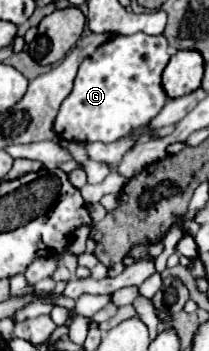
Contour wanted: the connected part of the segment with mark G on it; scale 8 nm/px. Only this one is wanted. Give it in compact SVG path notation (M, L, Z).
M134 33L128 37L112 37L104 45L100 45L90 57L86 57L80 65L80 81L74 81L74 89L68 99L62 103L62 113L56 117L56 133L66 141L102 141L112 143L120 137L126 137L132 129L146 125L168 101L160 77L168 63L168 41L164 35L144 35Z

